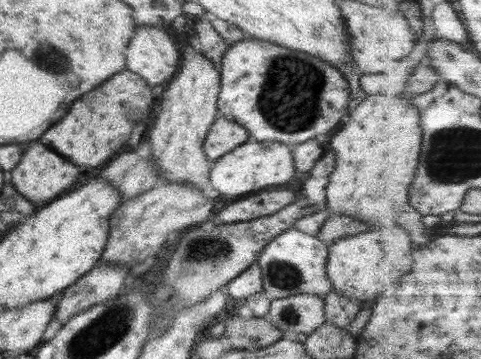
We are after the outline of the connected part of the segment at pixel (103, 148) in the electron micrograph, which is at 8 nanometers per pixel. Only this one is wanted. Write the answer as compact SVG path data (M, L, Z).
M124 69L94 91L76 99L72 109L56 125L52 125L38 141L42 141L48 149L66 157L74 165L98 167L110 161L116 153L120 153L130 133L134 131L134 125L138 125L140 121L146 123L156 101L151 86L137 73Z

